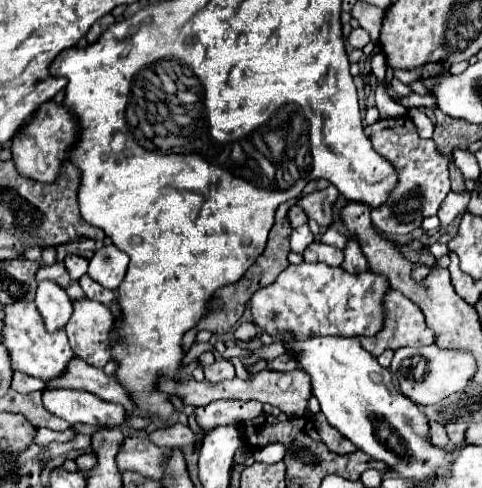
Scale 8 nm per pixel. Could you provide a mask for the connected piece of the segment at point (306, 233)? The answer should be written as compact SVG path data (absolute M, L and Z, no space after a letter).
M307 224L293 230L293 234L291 234L291 250L293 252L303 252L305 246L311 244L311 242L313 242L313 234L311 234Z

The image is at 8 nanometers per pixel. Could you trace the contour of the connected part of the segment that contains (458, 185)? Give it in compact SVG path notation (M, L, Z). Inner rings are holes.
M451 162L449 166L449 172L451 172L451 190L453 192L465 192L465 184L463 184L463 174L459 172L459 168Z

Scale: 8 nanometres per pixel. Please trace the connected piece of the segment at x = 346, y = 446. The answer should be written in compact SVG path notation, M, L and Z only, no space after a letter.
M317 414L317 416L315 416L315 428L317 428L321 440L327 444L327 448L329 448L331 452L335 452L335 454L351 454L351 452L357 450L355 446L351 446L351 442L347 442L347 438L343 438L343 436L327 422L327 418L323 418L323 414Z

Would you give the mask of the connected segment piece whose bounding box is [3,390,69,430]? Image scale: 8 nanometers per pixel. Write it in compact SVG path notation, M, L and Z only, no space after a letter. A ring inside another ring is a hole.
M9 390L7 396L3 396L3 410L23 414L37 428L51 428L51 430L67 430L69 428L69 422L55 418L53 414L49 414L43 408L41 392L19 394L15 390Z

